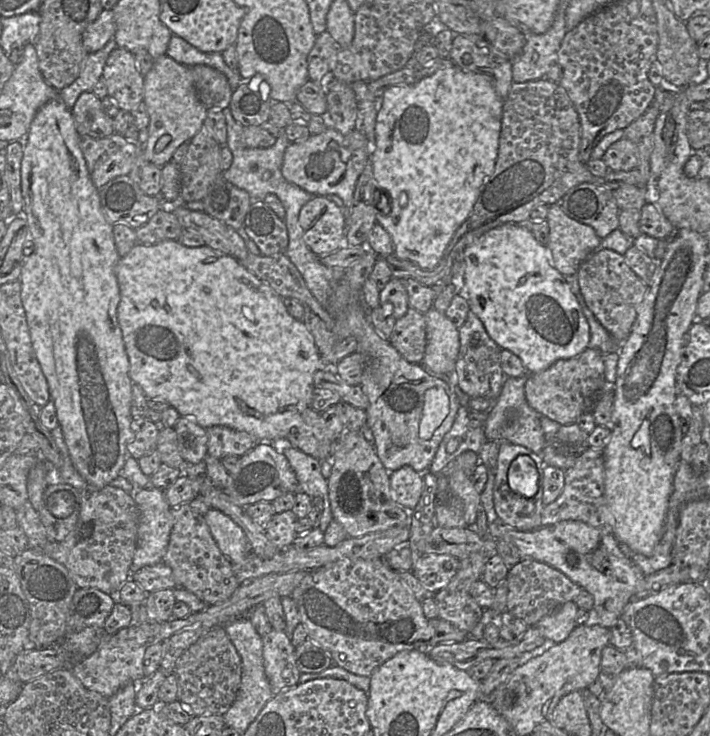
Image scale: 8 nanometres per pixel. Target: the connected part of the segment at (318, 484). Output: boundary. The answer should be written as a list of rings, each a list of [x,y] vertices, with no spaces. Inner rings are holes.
[[[288,440],[274,442],[278,446],[289,464],[294,470],[298,480],[298,490],[305,492],[311,498],[320,496],[323,498],[324,507],[319,523],[319,529],[326,531],[328,525],[333,519],[329,494],[328,481],[322,474],[322,461],[295,448]]]

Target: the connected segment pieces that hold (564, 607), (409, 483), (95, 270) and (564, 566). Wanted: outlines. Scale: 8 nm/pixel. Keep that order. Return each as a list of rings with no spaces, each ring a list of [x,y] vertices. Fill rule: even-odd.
[[[575,601],[562,604],[554,612],[541,618],[535,625],[546,639],[558,643],[565,640],[577,626],[578,606]]]
[[[404,465],[390,472],[390,485],[397,503],[412,511],[421,498],[424,479],[422,473]]]
[[[60,96],[43,105],[33,118],[27,133],[27,142],[23,147],[21,161],[21,190],[23,197],[23,210],[26,214],[27,224],[33,242],[32,253],[25,258],[19,276],[21,283],[21,301],[25,309],[27,324],[29,326],[32,346],[45,375],[50,399],[54,401],[59,425],[62,428],[64,440],[68,447],[69,455],[74,468],[87,482],[96,488],[110,485],[111,481],[119,476],[127,458],[127,443],[131,439],[131,399],[132,380],[129,376],[129,359],[125,349],[122,331],[118,323],[117,310],[121,295],[116,276],[116,266],[120,256],[115,246],[113,225],[108,221],[100,202],[97,187],[92,182],[87,169],[82,150],[80,148],[80,136],[76,131],[72,111],[67,108]]]
[[[563,520],[530,531],[519,531],[507,524],[489,524],[489,536],[508,539],[518,548],[522,559],[535,559],[546,563],[569,577],[594,597],[590,620],[606,628],[613,627],[626,605],[641,590],[641,580],[646,576],[619,548],[611,532],[578,520]]]

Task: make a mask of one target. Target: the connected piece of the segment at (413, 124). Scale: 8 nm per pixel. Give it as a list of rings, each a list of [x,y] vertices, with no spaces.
[[[457,66],[438,70],[414,84],[392,86],[383,93],[381,99],[375,124],[375,150],[371,154],[372,170],[376,181],[376,190],[373,194],[376,220],[389,233],[397,258],[410,261],[423,270],[433,270],[443,258],[458,228],[469,217],[483,184],[494,171],[499,152],[504,100],[498,95],[488,77],[464,71]]]

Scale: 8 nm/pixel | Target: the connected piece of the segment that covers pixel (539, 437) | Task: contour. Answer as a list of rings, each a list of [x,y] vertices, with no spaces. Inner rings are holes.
[[[529,374],[521,377],[507,377],[504,379],[501,394],[490,411],[485,426],[471,427],[469,408],[461,404],[454,423],[451,429],[444,435],[429,470],[438,475],[448,463],[463,452],[472,450],[478,454],[488,440],[509,441],[513,444],[529,448],[538,455],[542,455],[543,448],[546,445],[546,437],[540,423],[541,416],[543,415],[531,408],[527,403],[524,388],[528,375]],[[457,437],[462,438],[461,443],[453,453],[448,453],[446,450],[448,441]]]

